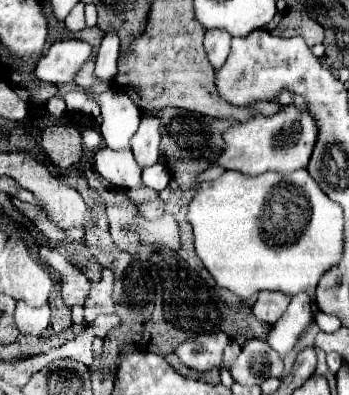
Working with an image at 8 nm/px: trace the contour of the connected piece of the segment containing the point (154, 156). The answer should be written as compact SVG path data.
M144 116L140 122L138 132L132 136L130 144L132 144L132 152L134 158L138 162L140 168L152 166L160 160L160 152L158 152L158 144L160 144L160 132L158 132L158 118L154 116Z

